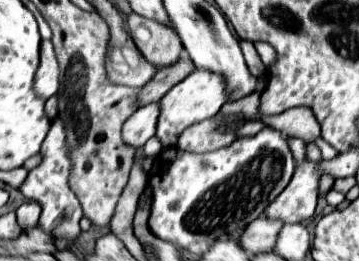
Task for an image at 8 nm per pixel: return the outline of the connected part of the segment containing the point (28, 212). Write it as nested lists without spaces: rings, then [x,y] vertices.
[[[26,201],[24,205],[20,205],[16,209],[16,217],[18,217],[18,225],[22,229],[26,227],[34,227],[38,223],[38,217],[42,213],[42,205],[36,203],[36,201]]]

